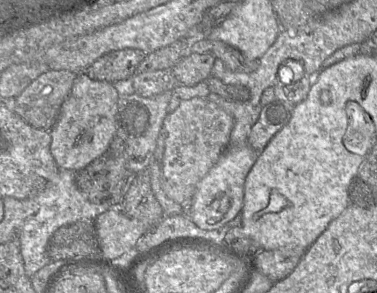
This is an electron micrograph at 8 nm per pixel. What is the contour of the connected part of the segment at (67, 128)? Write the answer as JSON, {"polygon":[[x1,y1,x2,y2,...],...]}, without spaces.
{"polygon":[[85,72,77,74,50,130,50,150,60,168,80,171,106,152,116,136,119,97,113,83,91,79]]}

